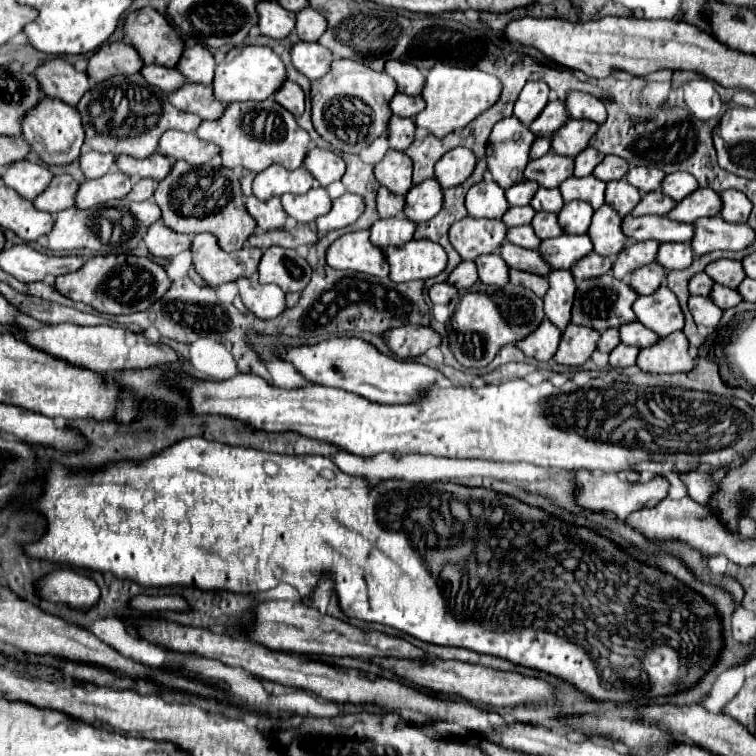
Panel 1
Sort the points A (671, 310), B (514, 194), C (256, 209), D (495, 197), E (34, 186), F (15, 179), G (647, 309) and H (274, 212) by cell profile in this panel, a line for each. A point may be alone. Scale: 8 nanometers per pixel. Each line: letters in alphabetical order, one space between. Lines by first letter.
A G
B
C H
D
E F

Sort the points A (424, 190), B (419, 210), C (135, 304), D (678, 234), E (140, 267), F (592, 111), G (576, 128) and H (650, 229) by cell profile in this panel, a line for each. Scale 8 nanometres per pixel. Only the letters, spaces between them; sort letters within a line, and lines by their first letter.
A B
C E
D H
F
G

